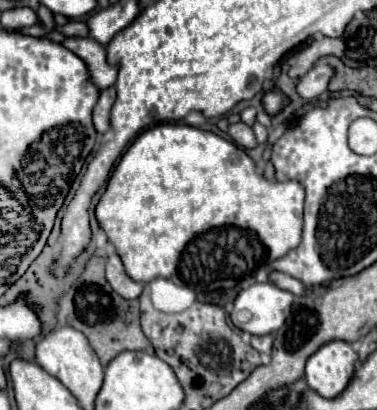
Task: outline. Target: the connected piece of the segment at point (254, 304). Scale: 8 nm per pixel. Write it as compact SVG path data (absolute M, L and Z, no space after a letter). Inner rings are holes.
M255 283L243 289L231 311L231 321L251 335L269 335L283 327L291 313L293 295L271 283ZM249 311L251 315L245 315Z

